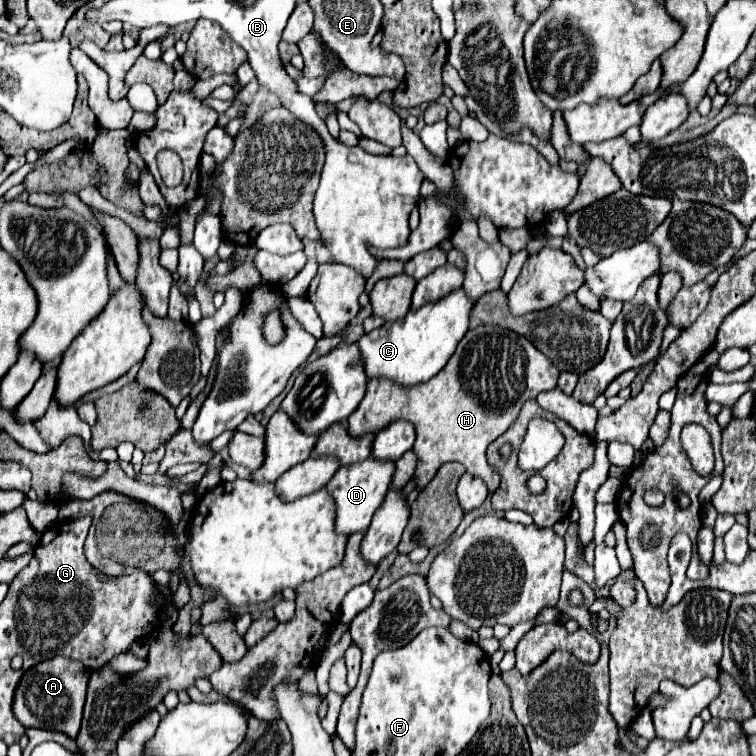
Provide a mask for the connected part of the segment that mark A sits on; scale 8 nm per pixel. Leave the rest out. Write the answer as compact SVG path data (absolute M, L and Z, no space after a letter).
M54 656L52 660L44 660L36 664L22 676L16 688L16 696L14 696L16 718L24 728L44 728L44 730L62 732L68 738L76 738L80 730L90 674L92 672L84 668L84 664L68 660L66 656Z

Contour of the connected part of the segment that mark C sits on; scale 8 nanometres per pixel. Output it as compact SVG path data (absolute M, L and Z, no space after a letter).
M458 288L438 302L430 302L418 310L410 310L402 320L386 322L384 326L372 330L358 340L366 364L366 374L370 378L384 376L404 386L430 380L446 366L456 350L456 344L466 336L472 306L474 300L470 300L464 290Z

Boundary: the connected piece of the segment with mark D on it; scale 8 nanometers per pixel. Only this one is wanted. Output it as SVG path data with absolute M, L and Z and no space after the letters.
M368 458L360 464L342 466L334 474L334 478L328 482L328 492L336 500L336 514L338 514L336 516L336 532L342 532L342 534L366 532L374 512L384 502L386 490L392 482L394 468L396 468L394 462L382 462L382 460L376 460L376 458Z

